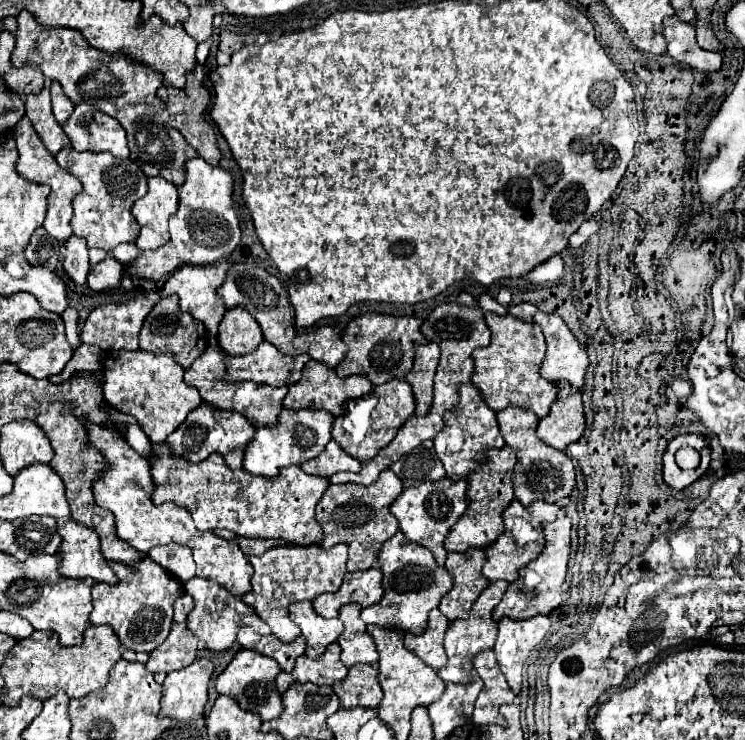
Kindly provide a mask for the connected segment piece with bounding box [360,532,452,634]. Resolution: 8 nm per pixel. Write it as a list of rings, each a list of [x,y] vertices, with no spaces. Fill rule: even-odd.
[[[396,532],[390,540],[384,542],[376,566],[382,570],[382,586],[384,596],[378,604],[368,606],[362,610],[362,620],[366,624],[378,624],[378,626],[392,626],[402,632],[420,634],[426,628],[428,612],[436,608],[442,600],[442,596],[452,588],[452,576],[446,568],[438,566],[432,552],[424,546],[410,542],[404,538],[404,534]]]

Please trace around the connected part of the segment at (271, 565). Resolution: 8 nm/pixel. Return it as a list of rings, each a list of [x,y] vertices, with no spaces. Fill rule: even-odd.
[[[316,544],[310,546],[274,546],[260,556],[250,556],[250,564],[254,566],[252,590],[244,594],[240,600],[256,610],[256,614],[270,626],[272,634],[282,642],[292,642],[300,628],[292,624],[288,614],[288,604],[298,600],[314,600],[322,592],[334,592],[340,588],[348,560],[348,546],[336,544],[332,548],[322,548]]]

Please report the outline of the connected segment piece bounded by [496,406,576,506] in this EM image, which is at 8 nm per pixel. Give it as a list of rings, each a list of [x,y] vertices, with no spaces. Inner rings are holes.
[[[508,406],[504,410],[498,412],[498,426],[500,432],[506,440],[506,444],[516,452],[518,462],[514,466],[512,472],[512,482],[514,482],[514,494],[516,498],[528,506],[530,502],[536,500],[544,500],[544,502],[556,502],[558,498],[570,496],[572,488],[574,488],[574,464],[572,460],[560,452],[554,450],[552,446],[540,442],[536,438],[536,426],[538,426],[538,418],[536,414],[532,414],[532,410],[524,410],[524,408],[516,408],[516,406]]]

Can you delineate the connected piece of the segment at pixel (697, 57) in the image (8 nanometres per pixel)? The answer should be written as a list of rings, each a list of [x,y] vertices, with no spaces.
[[[676,16],[664,18],[664,38],[668,42],[668,54],[690,68],[716,72],[722,66],[722,56],[718,52],[708,52],[696,44],[694,26],[678,20]]]

